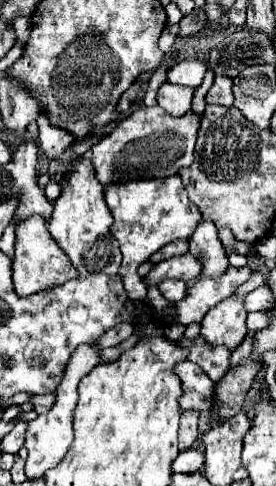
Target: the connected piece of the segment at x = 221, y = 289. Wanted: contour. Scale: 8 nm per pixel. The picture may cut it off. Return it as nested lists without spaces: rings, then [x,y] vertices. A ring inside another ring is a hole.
[[[231,266],[227,274],[219,280],[197,280],[197,284],[189,290],[191,294],[187,294],[187,298],[177,308],[177,322],[185,326],[193,322],[201,322],[207,310],[233,296],[237,286],[247,282],[249,274],[251,274],[249,266],[243,268]]]

